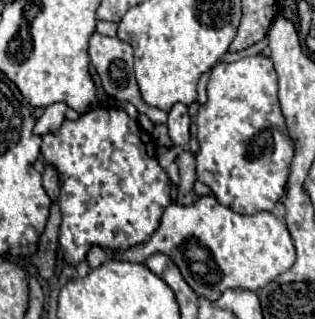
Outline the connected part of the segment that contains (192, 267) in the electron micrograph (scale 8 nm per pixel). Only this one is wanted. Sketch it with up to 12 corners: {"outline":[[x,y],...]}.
{"outline":[[215,195],[171,203],[147,243],[197,295],[259,291],[295,263],[283,221]]}

